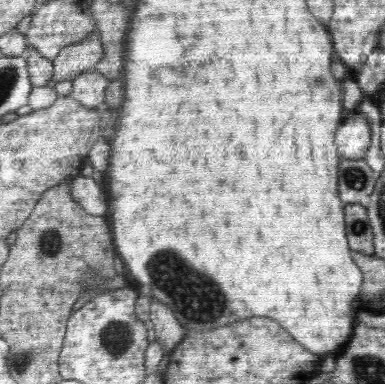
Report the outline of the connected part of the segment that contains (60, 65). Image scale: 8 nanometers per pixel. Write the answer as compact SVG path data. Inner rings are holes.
M91 34L80 43L72 43L52 60L52 77L48 85L56 85L62 79L73 80L75 76L93 69L103 58L103 45L99 34Z

